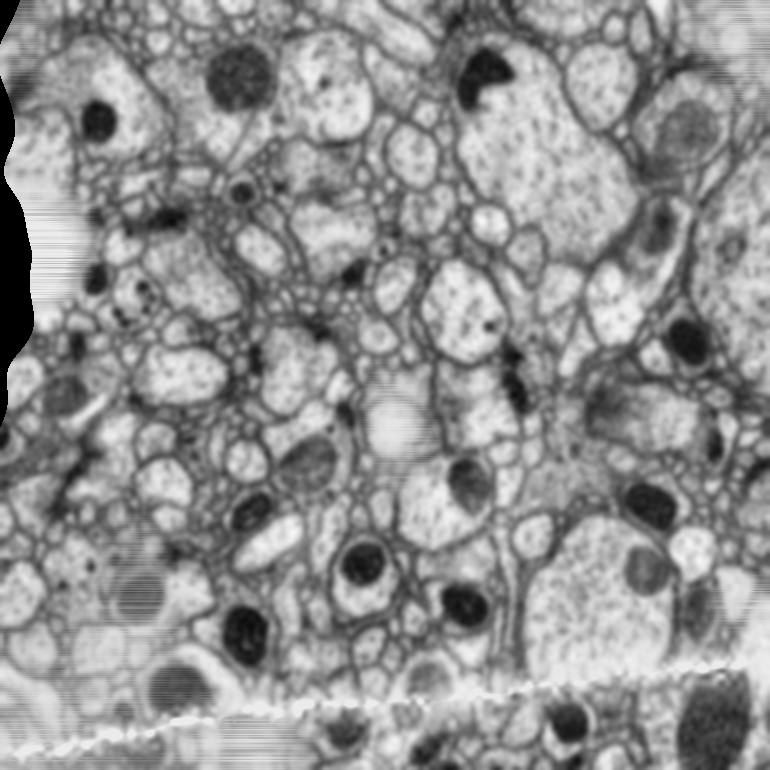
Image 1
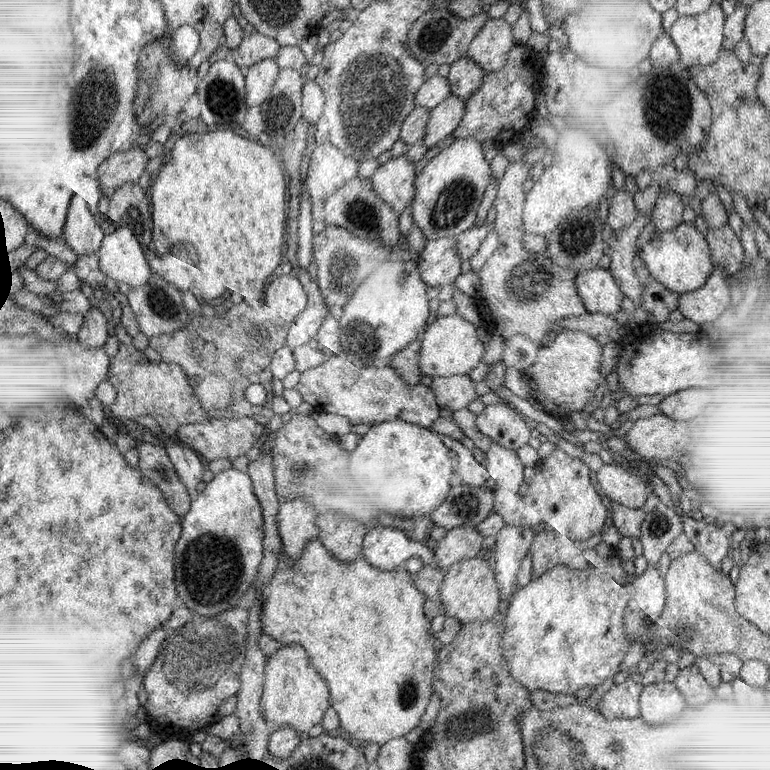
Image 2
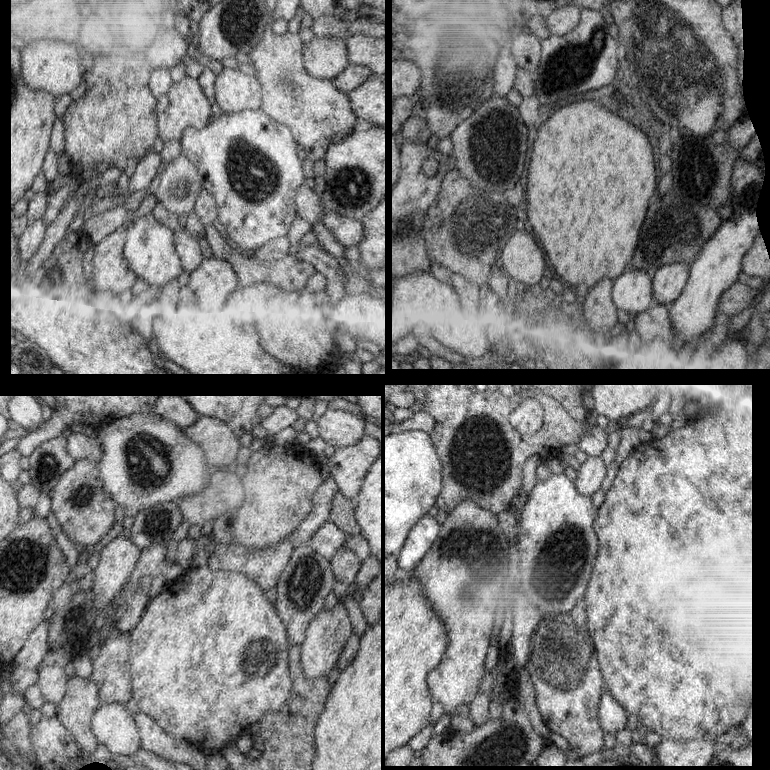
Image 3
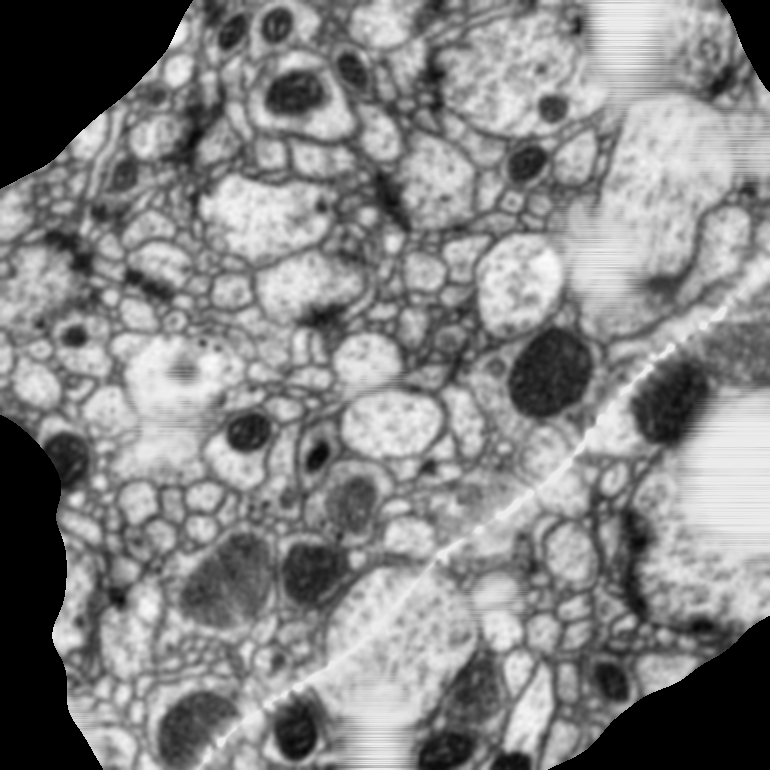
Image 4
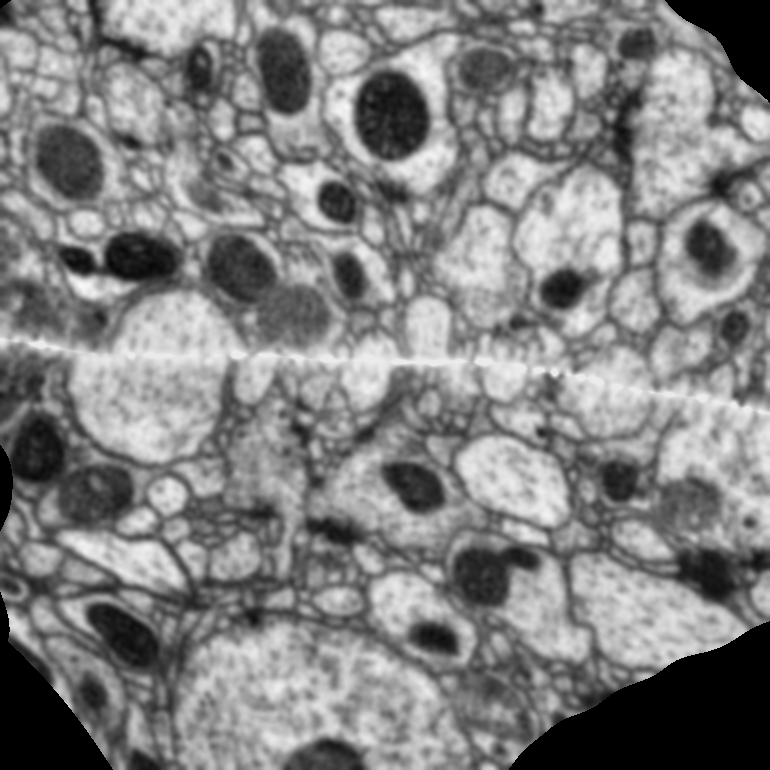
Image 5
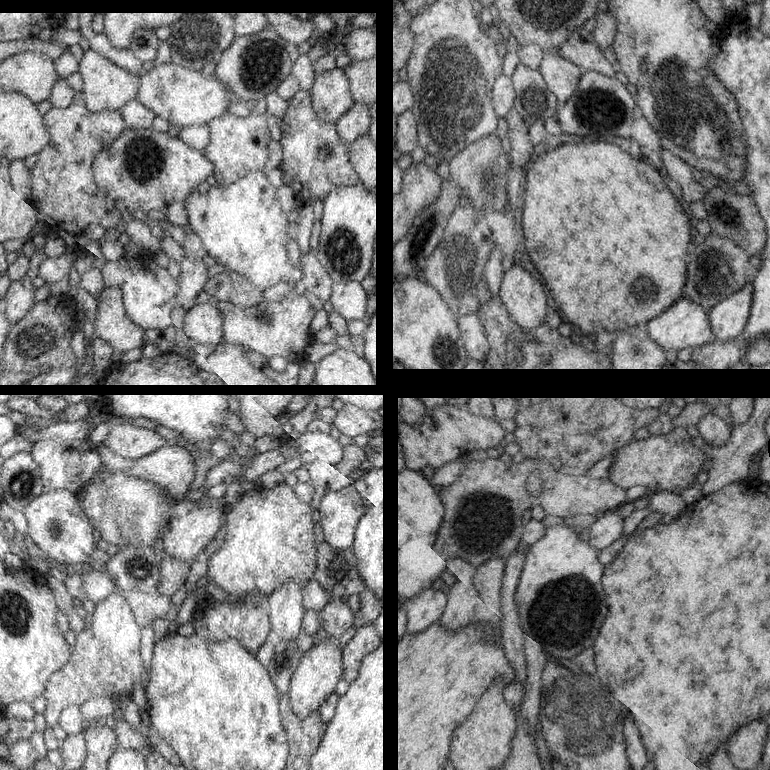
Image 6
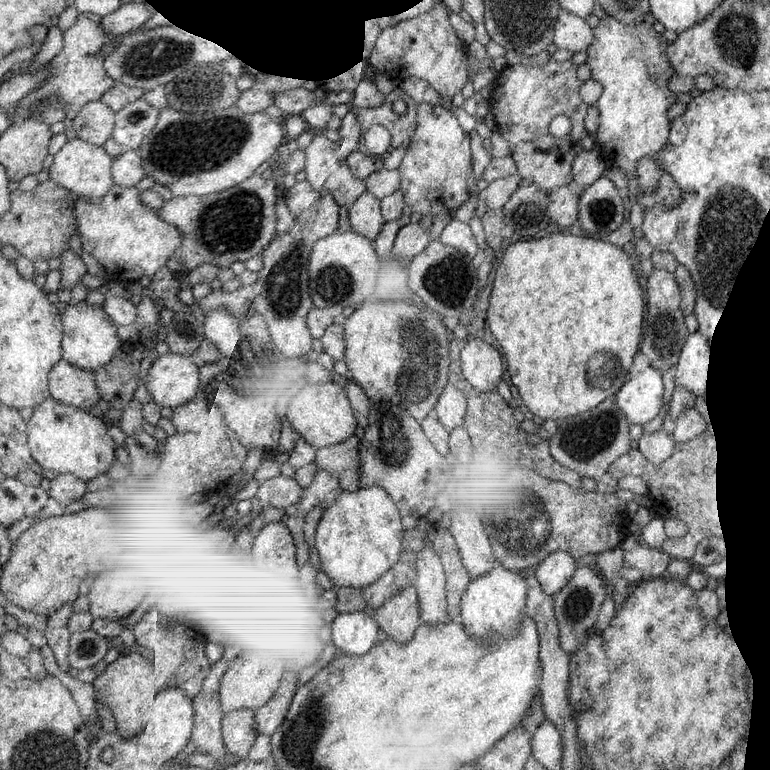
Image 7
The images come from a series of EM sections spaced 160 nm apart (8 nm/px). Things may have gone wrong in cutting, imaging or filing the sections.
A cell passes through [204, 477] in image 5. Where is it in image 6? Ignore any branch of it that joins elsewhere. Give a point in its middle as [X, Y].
[635, 356]

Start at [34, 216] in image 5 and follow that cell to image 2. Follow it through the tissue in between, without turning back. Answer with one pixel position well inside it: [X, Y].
[253, 47]

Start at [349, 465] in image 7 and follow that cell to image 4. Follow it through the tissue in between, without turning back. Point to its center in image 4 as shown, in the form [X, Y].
[414, 324]

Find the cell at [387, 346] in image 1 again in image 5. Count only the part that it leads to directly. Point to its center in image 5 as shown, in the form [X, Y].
[502, 383]

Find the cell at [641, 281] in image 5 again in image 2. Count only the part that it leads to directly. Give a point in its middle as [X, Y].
[659, 437]

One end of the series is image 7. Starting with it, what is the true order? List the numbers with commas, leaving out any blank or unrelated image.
7, 1, 2, 6, 4, 3, 5

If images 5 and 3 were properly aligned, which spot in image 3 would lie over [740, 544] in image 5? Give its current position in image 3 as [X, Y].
[235, 730]

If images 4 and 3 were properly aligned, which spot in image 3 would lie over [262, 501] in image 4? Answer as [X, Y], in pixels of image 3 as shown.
[416, 141]

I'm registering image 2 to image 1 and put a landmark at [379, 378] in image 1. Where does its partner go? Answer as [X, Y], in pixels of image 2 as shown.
[486, 383]

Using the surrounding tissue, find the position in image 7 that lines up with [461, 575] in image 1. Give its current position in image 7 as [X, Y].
[428, 310]

